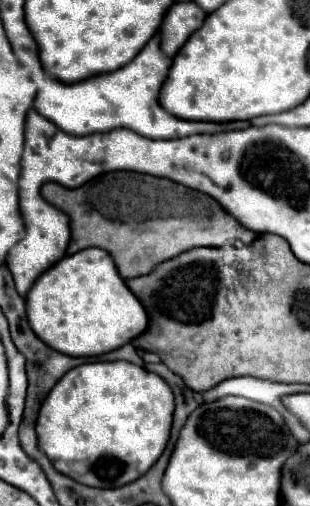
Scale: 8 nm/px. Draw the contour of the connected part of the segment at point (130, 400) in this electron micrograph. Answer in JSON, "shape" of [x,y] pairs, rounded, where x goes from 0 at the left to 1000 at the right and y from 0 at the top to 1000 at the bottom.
{"shape":[[[377,711],[377,715],[294,715],[294,719],[261,719],[248,727],[229,727],[152,779],[152,787],[139,791],[126,818],[119,818],[119,838],[113,838],[113,854],[119,854],[119,881],[126,889],[165,909],[171,925],[184,933],[197,933],[203,941],[229,941],[242,953],[255,957],[281,957],[294,964],[377,964],[397,957],[416,957],[429,949],[442,949],[448,941],[461,941],[494,913],[526,897],[532,877],[545,870],[545,850],[552,850],[552,830],[558,830],[558,775],[545,767],[545,759],[513,747],[494,735],[461,731],[455,723],[435,723],[423,715],[403,711]]]}

